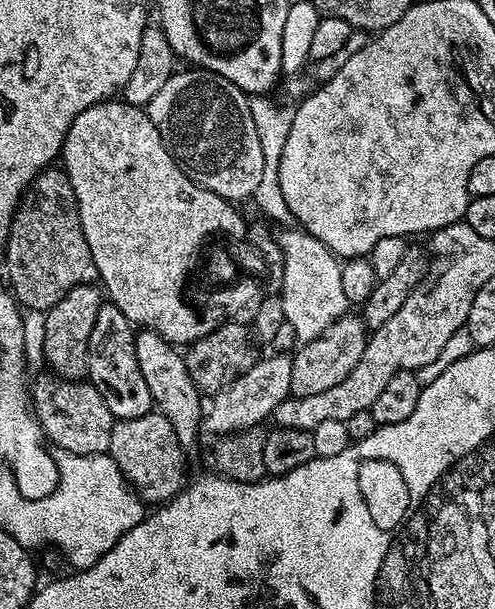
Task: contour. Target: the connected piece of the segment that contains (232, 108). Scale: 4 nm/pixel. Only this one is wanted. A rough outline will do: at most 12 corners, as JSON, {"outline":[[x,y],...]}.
{"outline":[[177,70],[147,113],[172,158],[251,200],[263,153],[238,85]]}

